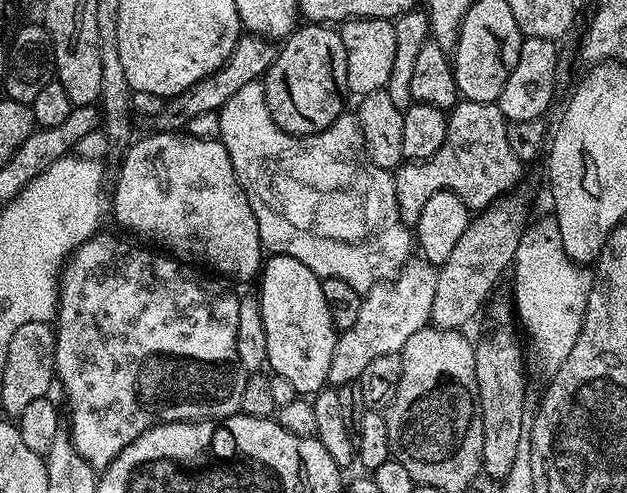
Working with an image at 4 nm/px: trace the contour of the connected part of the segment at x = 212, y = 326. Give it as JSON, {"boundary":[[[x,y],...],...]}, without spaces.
{"boundary":[[[99,231],[95,233],[93,237],[89,237],[80,248],[70,254],[66,264],[62,266],[62,272],[58,279],[58,316],[56,318],[56,328],[54,329],[54,371],[57,384],[59,386],[62,384],[62,389],[66,392],[67,399],[70,400],[70,423],[68,419],[68,436],[70,441],[74,444],[74,448],[79,452],[80,456],[82,456],[95,471],[101,471],[110,466],[112,459],[116,459],[116,455],[120,455],[120,451],[124,451],[124,447],[128,447],[128,443],[135,441],[145,429],[150,429],[153,425],[162,425],[166,421],[205,421],[207,419],[233,417],[234,414],[240,410],[240,395],[244,392],[244,383],[248,376],[246,370],[243,369],[240,363],[240,359],[236,355],[236,318],[240,315],[240,307],[238,306],[240,300],[239,294],[236,295],[232,290],[225,289],[225,287],[222,286],[225,284],[223,284],[221,280],[199,271],[195,266],[185,261],[179,261],[169,255],[163,255],[161,252],[151,251],[141,244],[138,245],[129,245],[128,242],[121,241],[120,238],[113,237],[110,233]]]}

